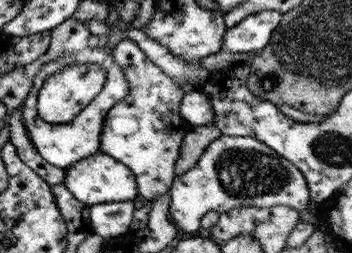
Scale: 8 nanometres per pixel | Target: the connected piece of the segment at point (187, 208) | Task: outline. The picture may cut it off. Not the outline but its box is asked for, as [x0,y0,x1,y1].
[169,134,321,236]

